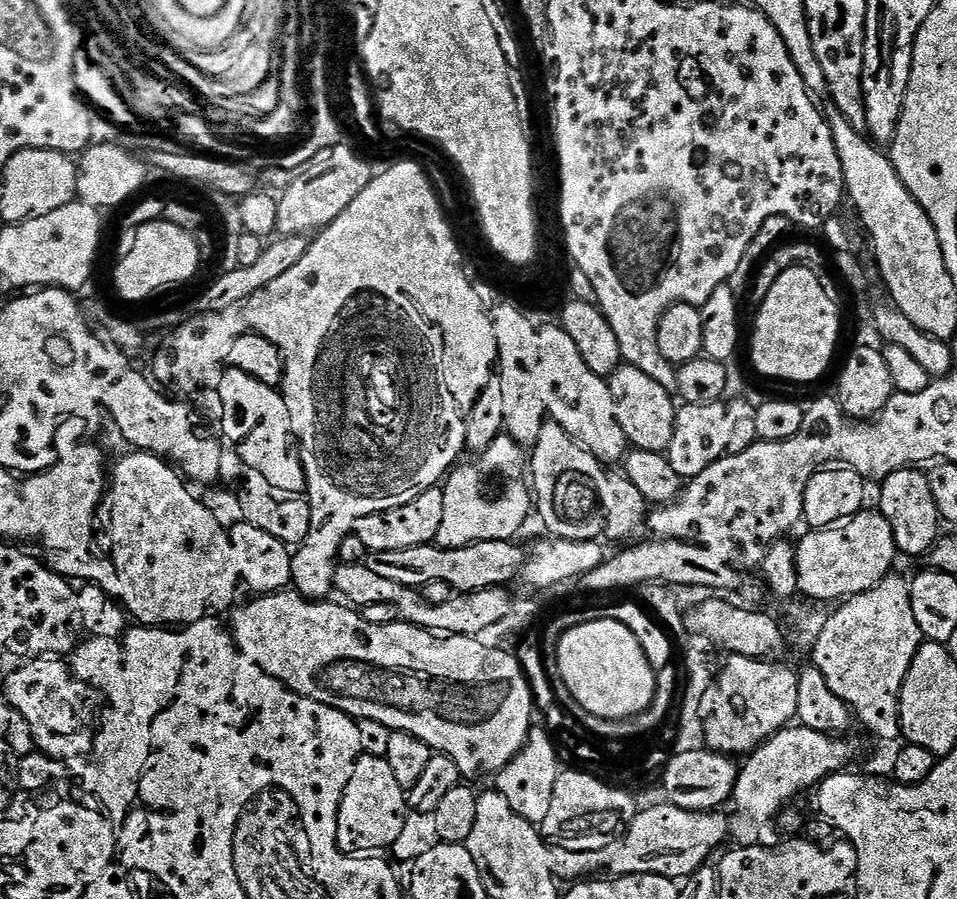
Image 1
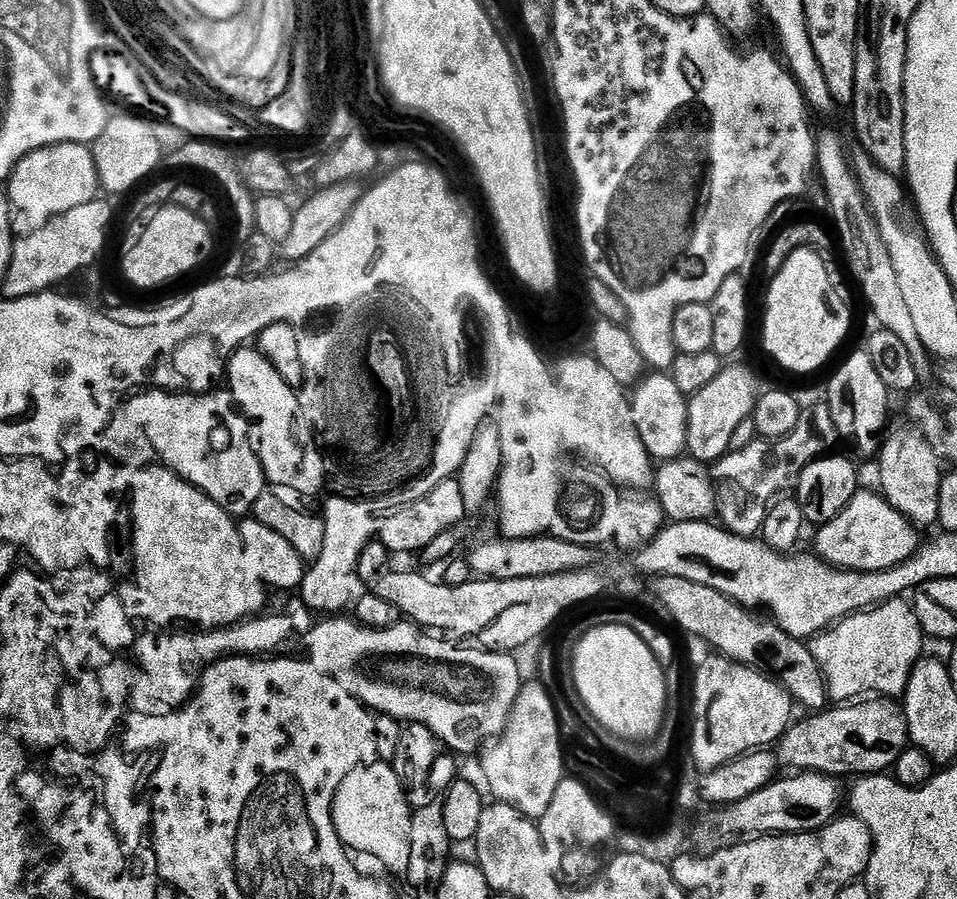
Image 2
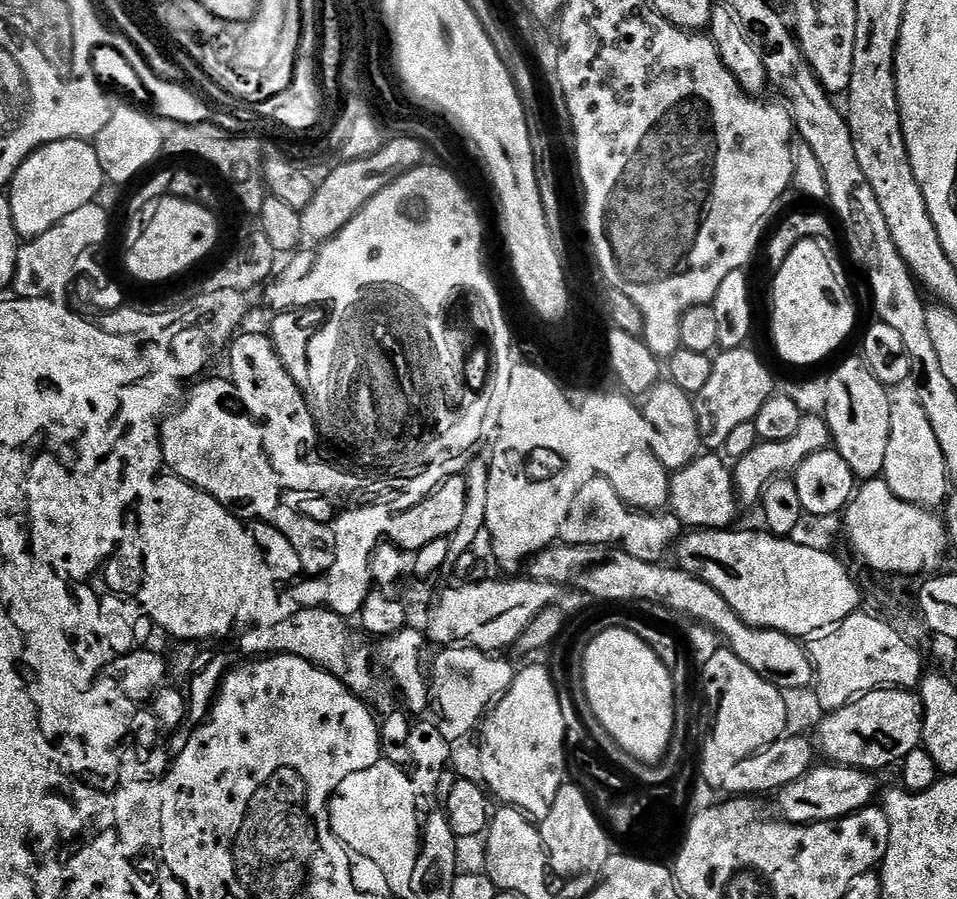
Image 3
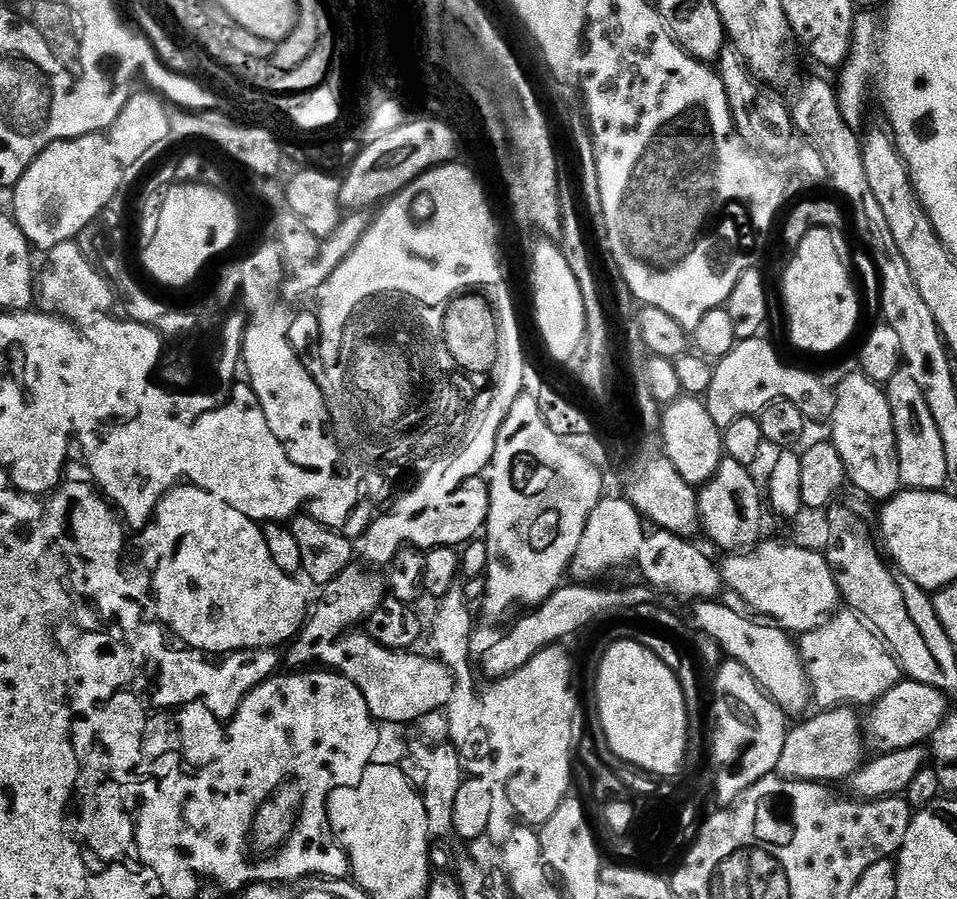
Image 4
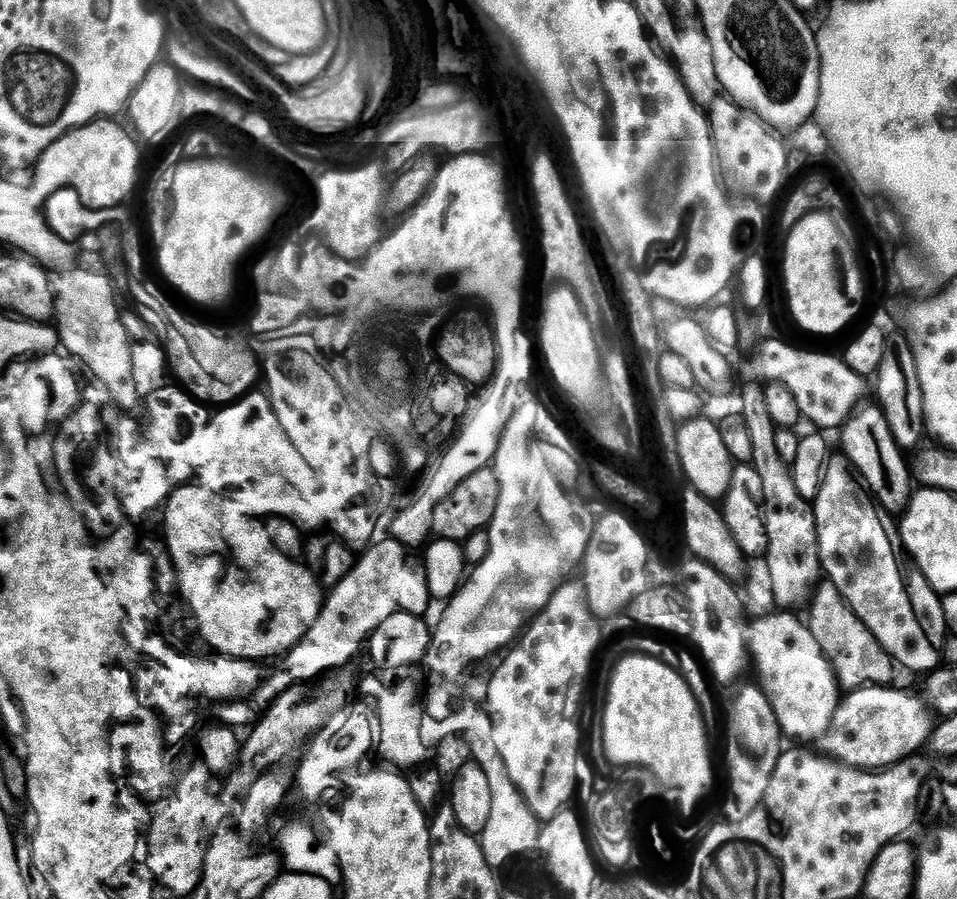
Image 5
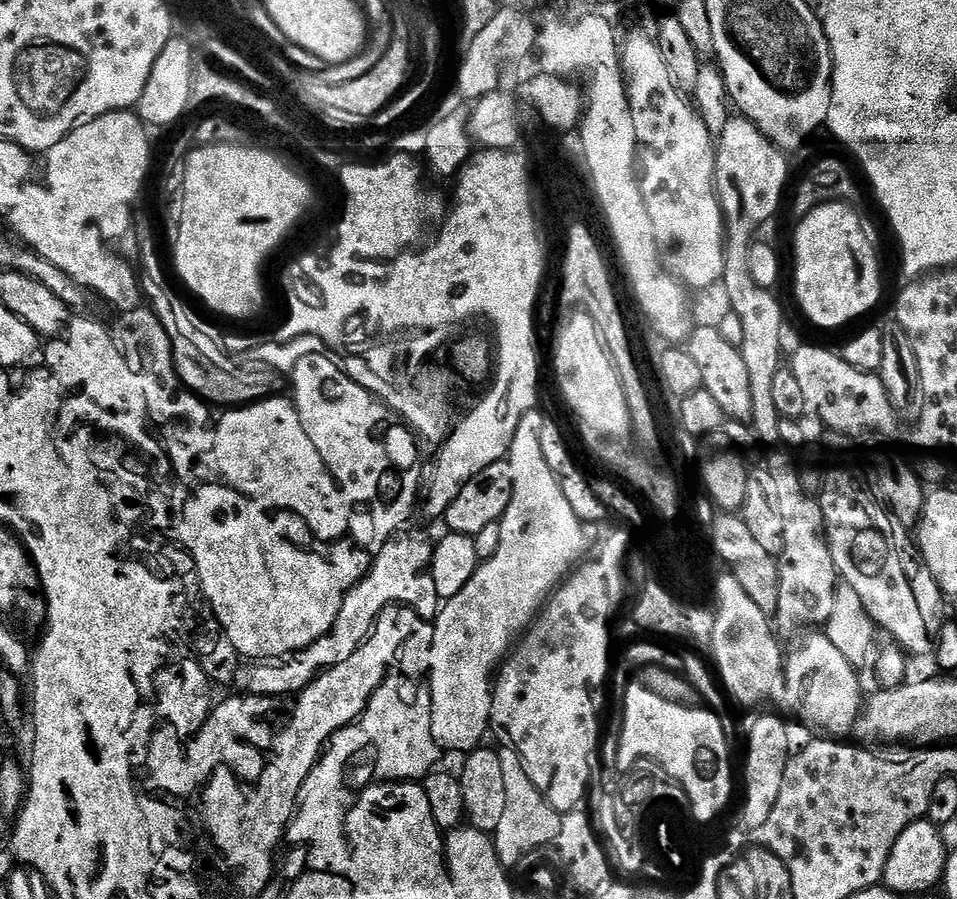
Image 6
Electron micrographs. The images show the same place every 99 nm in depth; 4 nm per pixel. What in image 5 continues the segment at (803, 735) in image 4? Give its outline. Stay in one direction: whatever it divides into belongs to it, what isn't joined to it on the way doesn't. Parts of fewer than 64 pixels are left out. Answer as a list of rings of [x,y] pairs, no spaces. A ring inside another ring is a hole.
[[[869,685],[847,693],[836,708],[827,730],[817,737],[817,751],[839,764],[873,771],[903,763],[914,752],[922,750],[934,727],[933,721],[930,722],[931,715],[918,708],[912,695],[895,688]]]

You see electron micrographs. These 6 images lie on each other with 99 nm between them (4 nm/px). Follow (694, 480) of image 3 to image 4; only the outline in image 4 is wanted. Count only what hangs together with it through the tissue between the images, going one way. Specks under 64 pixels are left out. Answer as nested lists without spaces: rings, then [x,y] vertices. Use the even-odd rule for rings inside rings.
[[[723,459],[718,470],[707,482],[699,485],[698,503],[700,505],[700,523],[703,531],[723,551],[735,554],[748,550],[761,539],[760,527],[764,524],[766,500],[762,488],[756,485],[753,473],[746,466],[730,459]],[[760,536],[760,537],[759,537]]]

